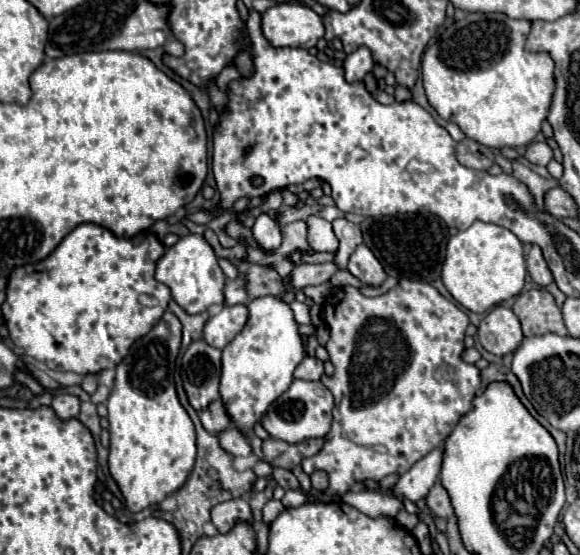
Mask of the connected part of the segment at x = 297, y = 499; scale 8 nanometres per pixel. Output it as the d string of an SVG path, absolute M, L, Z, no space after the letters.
M289 489L289 491L285 491L281 503L283 503L285 507L299 507L299 505L307 503L307 495L301 493L301 491L291 491L291 489Z

